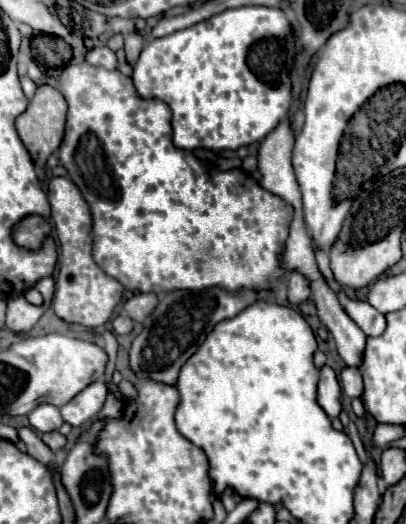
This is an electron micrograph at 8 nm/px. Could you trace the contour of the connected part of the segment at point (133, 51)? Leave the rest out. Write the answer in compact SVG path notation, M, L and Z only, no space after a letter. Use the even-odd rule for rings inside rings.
M129 33L125 39L125 57L129 65L133 65L139 59L141 49L143 49L143 39L137 33Z

